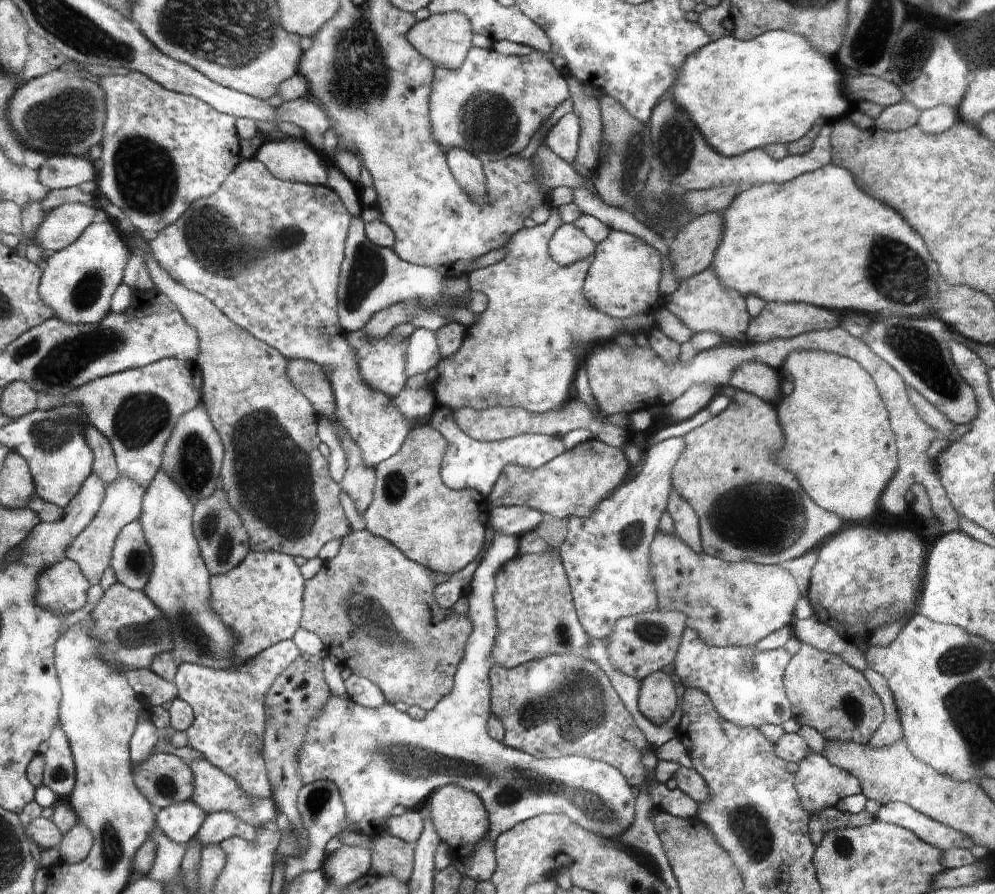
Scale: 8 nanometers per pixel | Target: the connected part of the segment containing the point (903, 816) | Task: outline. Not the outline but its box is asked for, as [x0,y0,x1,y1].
[877,801,975,851]

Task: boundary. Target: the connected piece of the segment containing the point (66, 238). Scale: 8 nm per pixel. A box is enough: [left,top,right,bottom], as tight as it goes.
[37,203,101,251]

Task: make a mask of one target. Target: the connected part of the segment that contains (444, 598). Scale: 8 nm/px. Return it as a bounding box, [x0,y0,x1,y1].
[434,553,484,608]

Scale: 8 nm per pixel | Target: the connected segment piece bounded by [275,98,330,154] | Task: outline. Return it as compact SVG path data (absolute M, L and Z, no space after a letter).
M298 98L298 100L289 100L277 104L277 120L275 122L292 122L296 126L302 126L310 134L309 142L313 147L321 148L321 154L324 153L322 145L322 135L328 128L328 118L324 110L310 102L308 98Z

